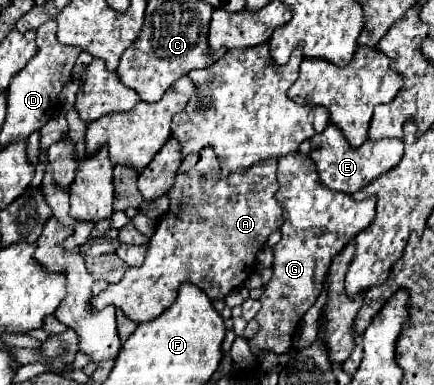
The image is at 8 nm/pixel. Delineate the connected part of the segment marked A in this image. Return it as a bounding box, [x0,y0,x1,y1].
[91,147,283,323]

